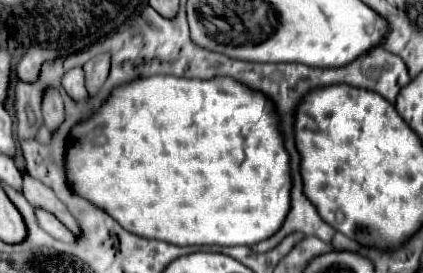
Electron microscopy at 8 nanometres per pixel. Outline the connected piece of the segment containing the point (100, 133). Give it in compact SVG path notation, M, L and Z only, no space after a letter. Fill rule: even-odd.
M149 76L135 78L131 84L119 84L115 92L109 94L105 104L95 110L87 120L79 120L71 128L71 142L65 154L65 178L77 196L83 196L87 202L93 202L97 208L107 212L113 220L117 220L125 230L139 234L143 238L165 240L179 246L203 246L203 244L219 244L219 246L251 246L257 244L271 234L275 234L283 216L287 216L289 204L289 154L283 148L283 138L277 130L277 116L271 112L271 104L259 96L259 92L251 92L243 88L243 84L235 84L235 80L219 78L219 80L191 80L191 78L175 78L175 76Z

